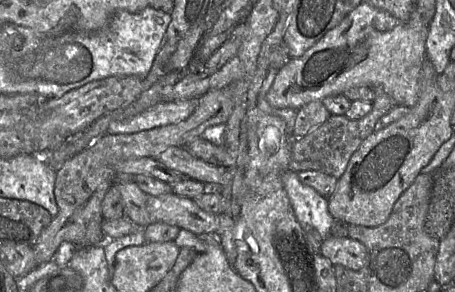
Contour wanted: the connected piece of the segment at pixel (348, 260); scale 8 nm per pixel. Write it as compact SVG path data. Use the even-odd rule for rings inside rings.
M329 236L323 241L320 254L333 265L342 265L351 270L360 270L369 262L366 246L349 237Z

